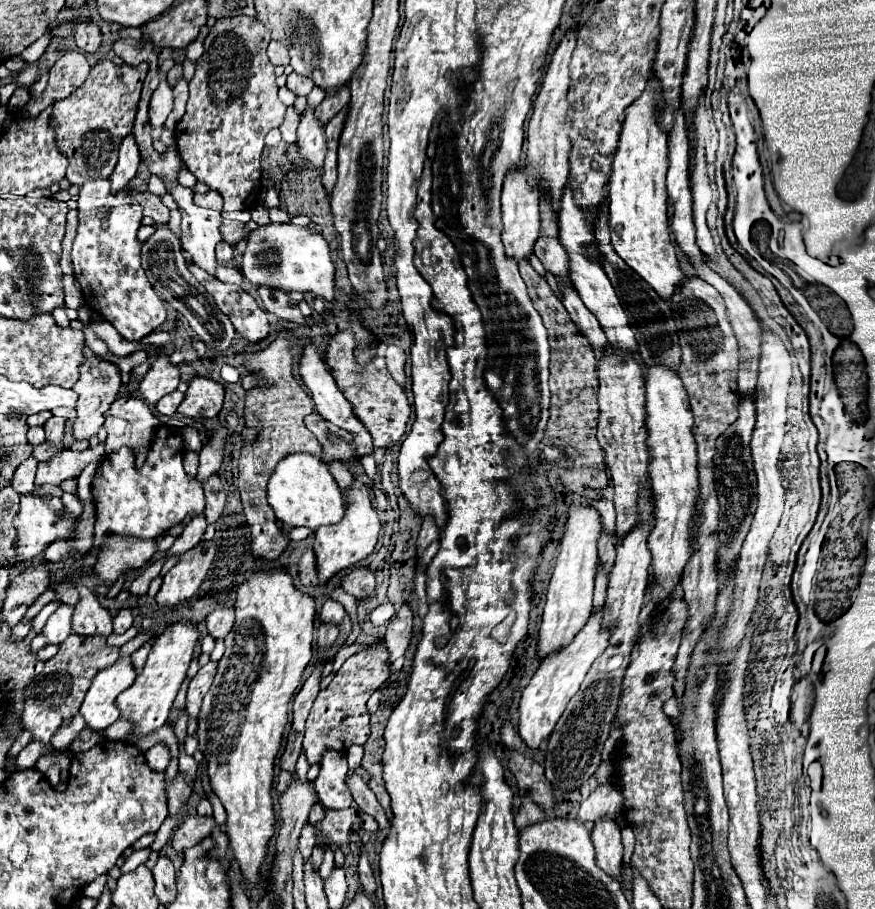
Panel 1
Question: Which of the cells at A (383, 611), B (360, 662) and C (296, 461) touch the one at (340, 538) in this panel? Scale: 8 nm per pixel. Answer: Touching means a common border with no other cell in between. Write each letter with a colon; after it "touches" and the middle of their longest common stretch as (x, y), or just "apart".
A: apart
B: apart
C: touches (333, 524)

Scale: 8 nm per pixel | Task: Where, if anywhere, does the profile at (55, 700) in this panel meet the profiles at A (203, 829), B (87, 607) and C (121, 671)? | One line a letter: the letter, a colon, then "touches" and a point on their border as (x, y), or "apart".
A: apart
B: touches (89, 635)
C: touches (92, 681)

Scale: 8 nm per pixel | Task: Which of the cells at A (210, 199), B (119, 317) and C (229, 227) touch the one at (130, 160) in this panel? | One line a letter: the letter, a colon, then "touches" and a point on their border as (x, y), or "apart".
A: apart
B: touches (110, 187)
C: apart

